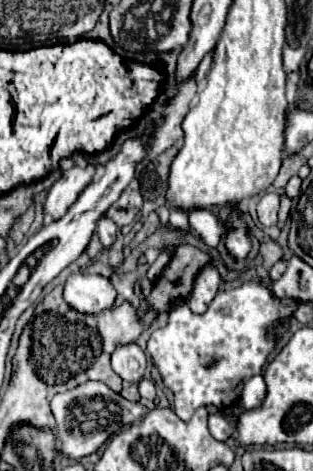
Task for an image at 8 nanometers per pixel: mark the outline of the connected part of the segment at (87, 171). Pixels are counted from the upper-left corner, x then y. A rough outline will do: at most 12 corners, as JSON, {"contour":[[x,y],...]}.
{"contour":[[73,164],[49,190],[45,212],[63,216],[97,164]]}

